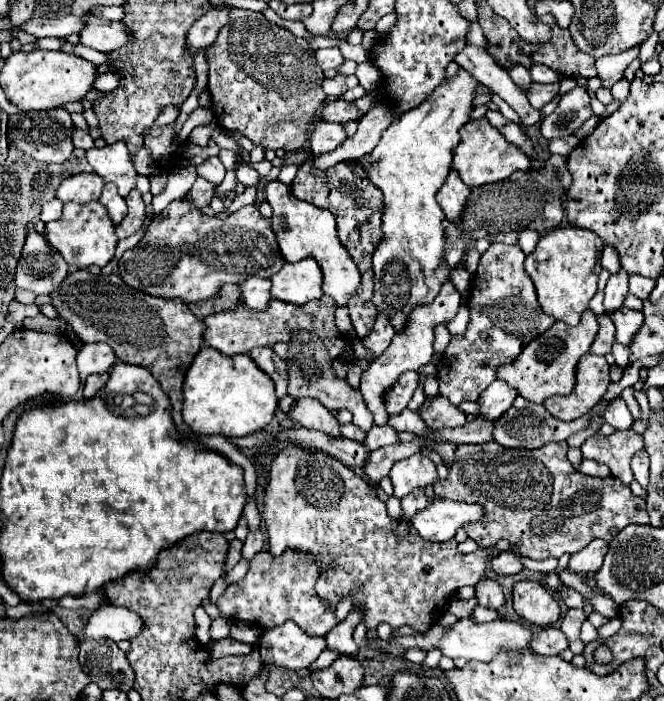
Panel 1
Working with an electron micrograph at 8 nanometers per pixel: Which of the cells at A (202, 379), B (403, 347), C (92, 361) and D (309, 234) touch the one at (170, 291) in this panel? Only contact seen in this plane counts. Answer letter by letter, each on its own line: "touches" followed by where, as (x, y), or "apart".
A: apart
B: apart
C: apart
D: touches (270, 226)

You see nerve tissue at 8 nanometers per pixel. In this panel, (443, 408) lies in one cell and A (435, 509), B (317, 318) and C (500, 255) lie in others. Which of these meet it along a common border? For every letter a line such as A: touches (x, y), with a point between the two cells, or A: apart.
A: apart
B: apart
C: touches (448, 399)

